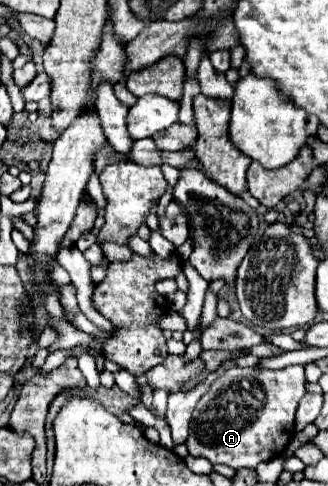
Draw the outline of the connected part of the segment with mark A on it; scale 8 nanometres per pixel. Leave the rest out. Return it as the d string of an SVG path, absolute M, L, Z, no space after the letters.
M304 366L282 370L228 368L212 382L192 412L186 440L190 456L202 456L212 464L226 464L236 470L254 468L278 454L282 456L294 438L294 414L304 392Z

